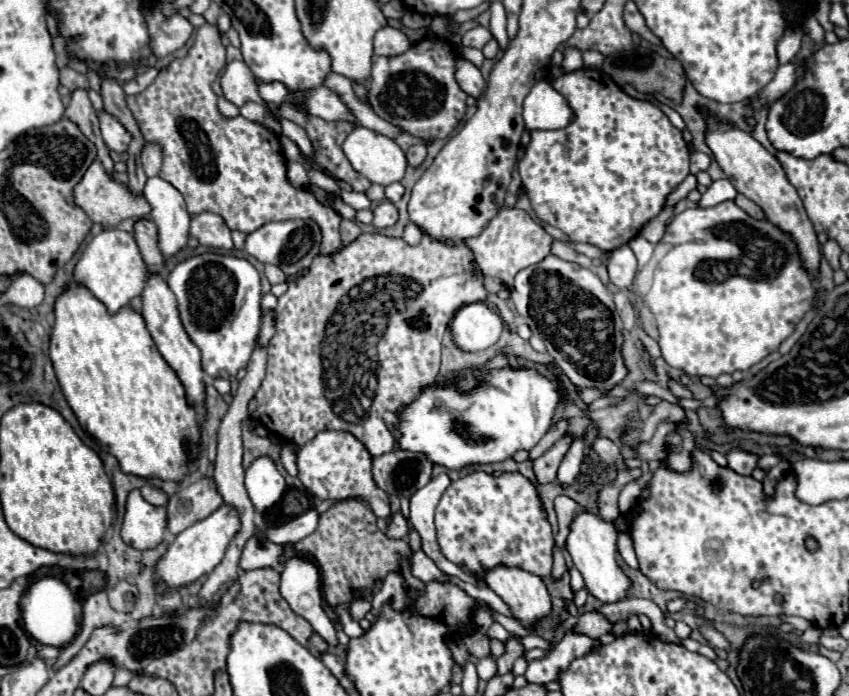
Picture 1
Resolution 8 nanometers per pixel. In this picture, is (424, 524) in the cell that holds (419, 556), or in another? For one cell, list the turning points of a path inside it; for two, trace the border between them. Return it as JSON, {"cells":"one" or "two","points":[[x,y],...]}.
{"cells":"two","points":[[422,548],[424,553],[438,566],[438,569],[441,569],[449,576],[458,577],[461,580]]}

